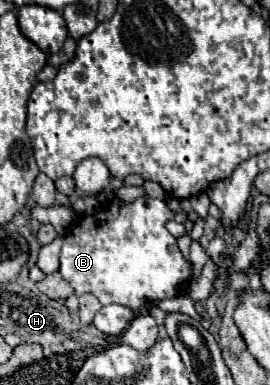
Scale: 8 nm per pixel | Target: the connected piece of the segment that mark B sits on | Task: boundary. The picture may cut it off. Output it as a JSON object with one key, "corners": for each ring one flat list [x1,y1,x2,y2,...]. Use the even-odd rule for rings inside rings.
{"corners":[[115,196,107,206,97,210,93,216,85,216,67,232,59,256,59,274,73,286,75,296,93,294,101,306,121,304,131,310,139,310,151,300,175,298,179,284,191,276,191,264,181,256,175,236,171,236,167,230,167,222,171,222,173,216,175,212,167,206,165,200,141,196,135,202,125,204]]}

